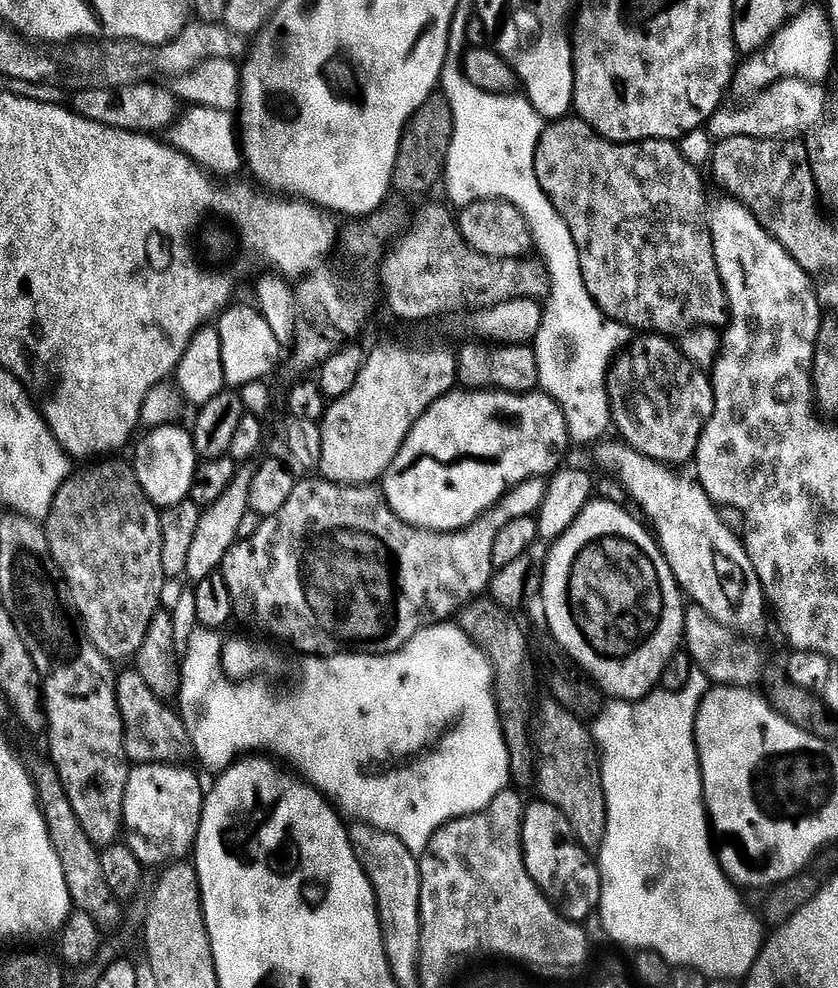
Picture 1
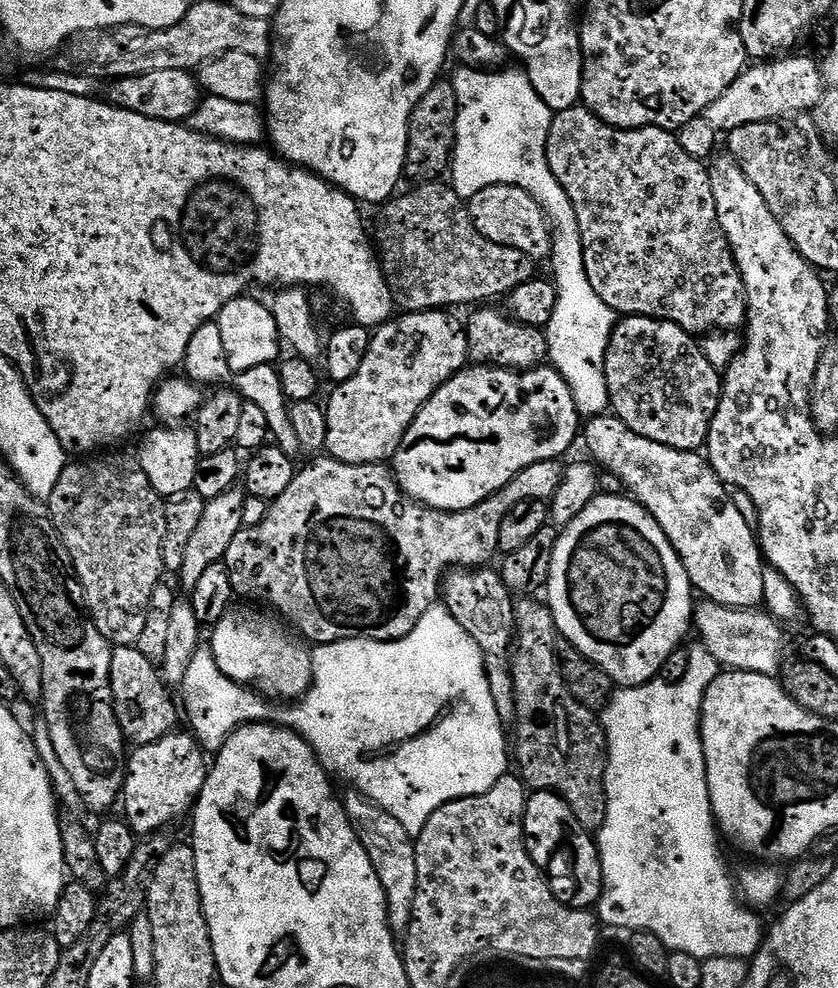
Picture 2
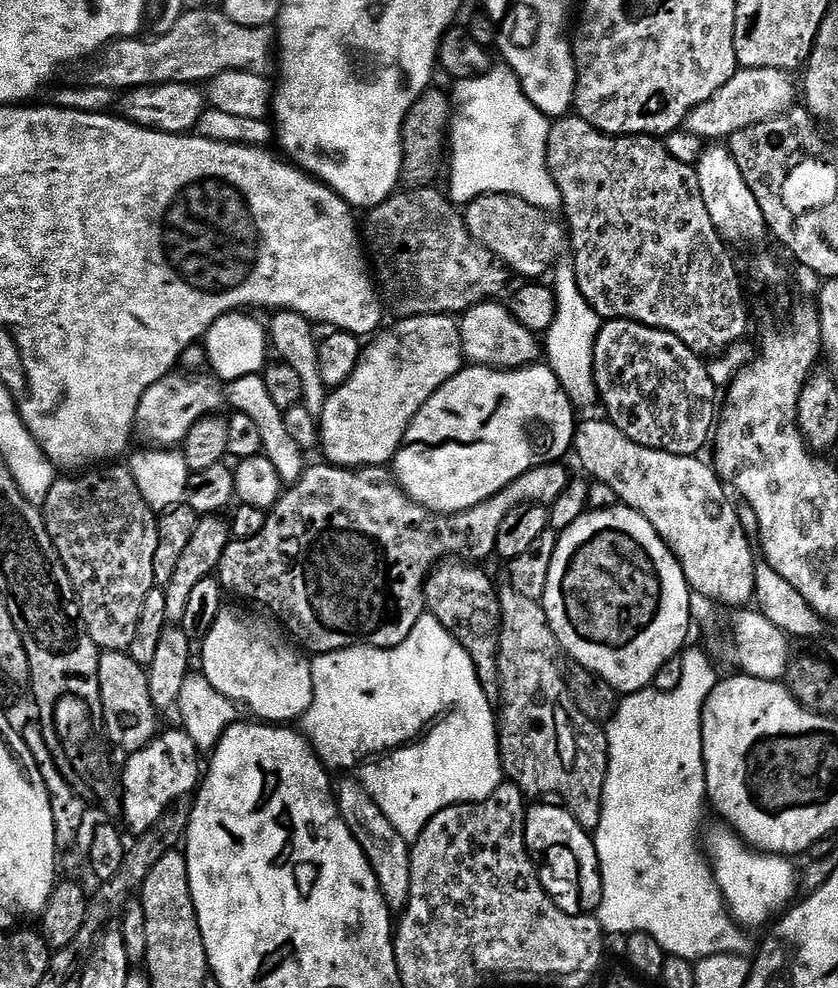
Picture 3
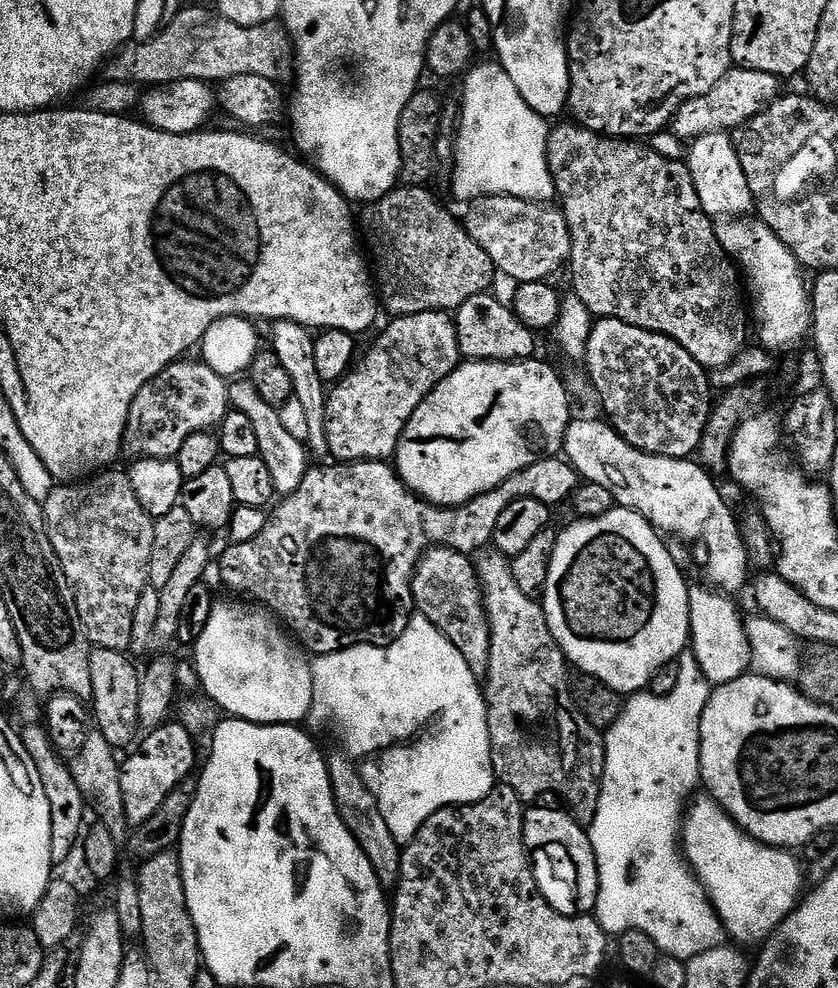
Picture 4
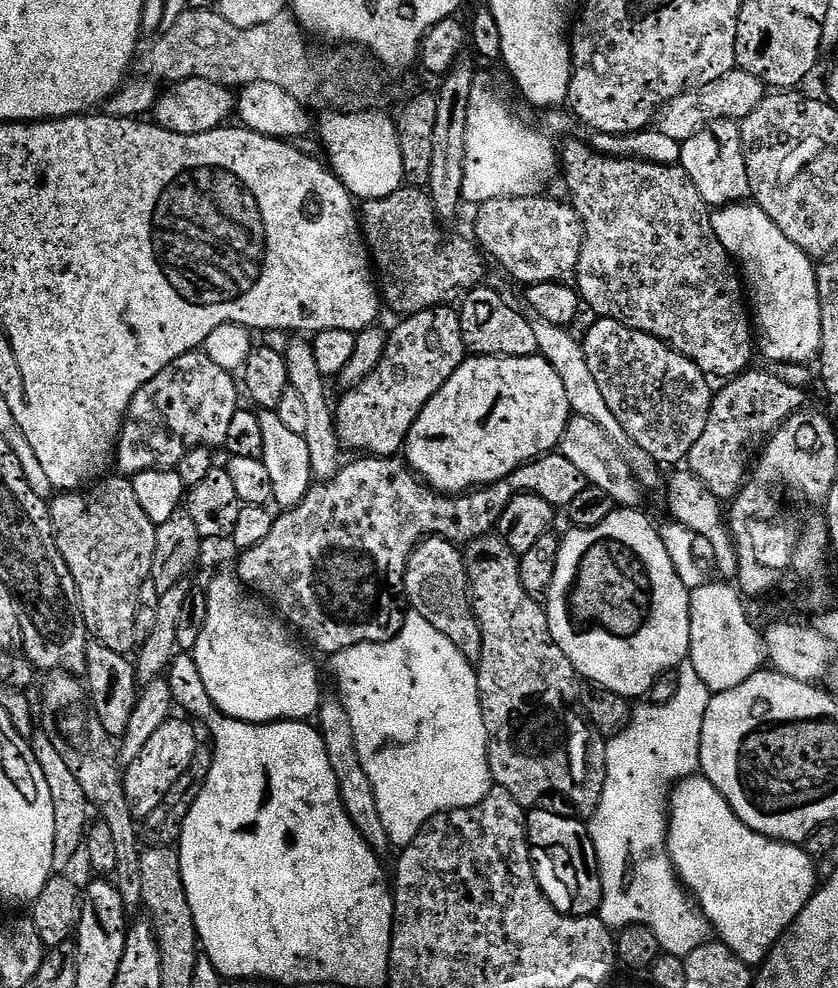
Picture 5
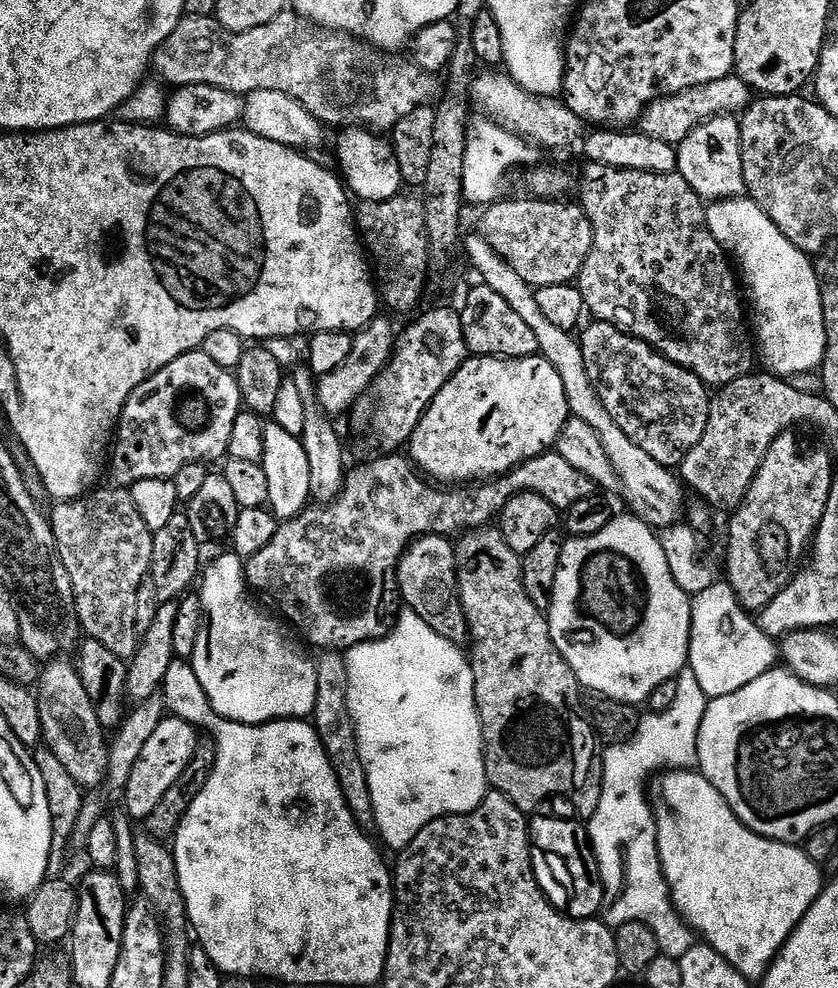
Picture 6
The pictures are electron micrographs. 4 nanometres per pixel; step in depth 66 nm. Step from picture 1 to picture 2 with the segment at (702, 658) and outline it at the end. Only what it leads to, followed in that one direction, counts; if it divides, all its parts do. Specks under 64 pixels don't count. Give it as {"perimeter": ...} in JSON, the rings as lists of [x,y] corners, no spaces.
{"perimeter":[[[712,601],[700,602],[694,608],[694,628],[700,631],[699,643],[714,654],[721,669],[756,672],[759,676],[770,677],[781,671],[781,663],[786,656],[785,629],[764,610],[741,610]]]}

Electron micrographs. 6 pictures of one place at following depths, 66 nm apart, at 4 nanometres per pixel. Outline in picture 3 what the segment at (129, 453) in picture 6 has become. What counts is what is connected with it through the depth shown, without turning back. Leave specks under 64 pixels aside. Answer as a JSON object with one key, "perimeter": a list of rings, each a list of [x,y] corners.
{"perimeter":[[[180,371],[169,372],[167,376],[163,376],[158,382],[154,382],[154,386],[150,386],[146,390],[146,394],[142,394],[142,402],[138,402],[138,414],[136,415],[134,429],[134,436],[137,441],[139,439],[145,440],[148,443],[145,445],[155,446],[160,450],[168,450],[173,446],[183,445],[185,438],[188,437],[190,430],[198,421],[219,413],[220,407],[225,407],[226,392],[221,381],[215,375],[209,374],[207,371],[205,371],[206,373]]]}

